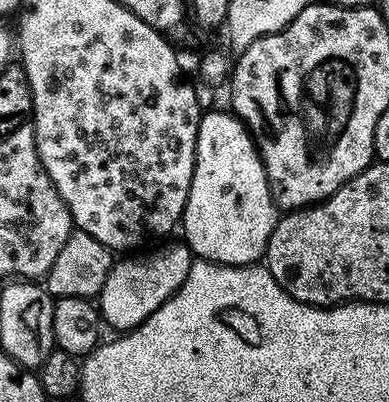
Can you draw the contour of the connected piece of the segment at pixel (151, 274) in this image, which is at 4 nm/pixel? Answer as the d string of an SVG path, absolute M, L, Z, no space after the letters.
M164 242L155 251L123 257L120 262L118 260L112 264L109 277L102 286L102 293L97 297L97 305L102 320L117 329L116 332L126 333L135 328L184 283L195 257L187 244L178 242Z

